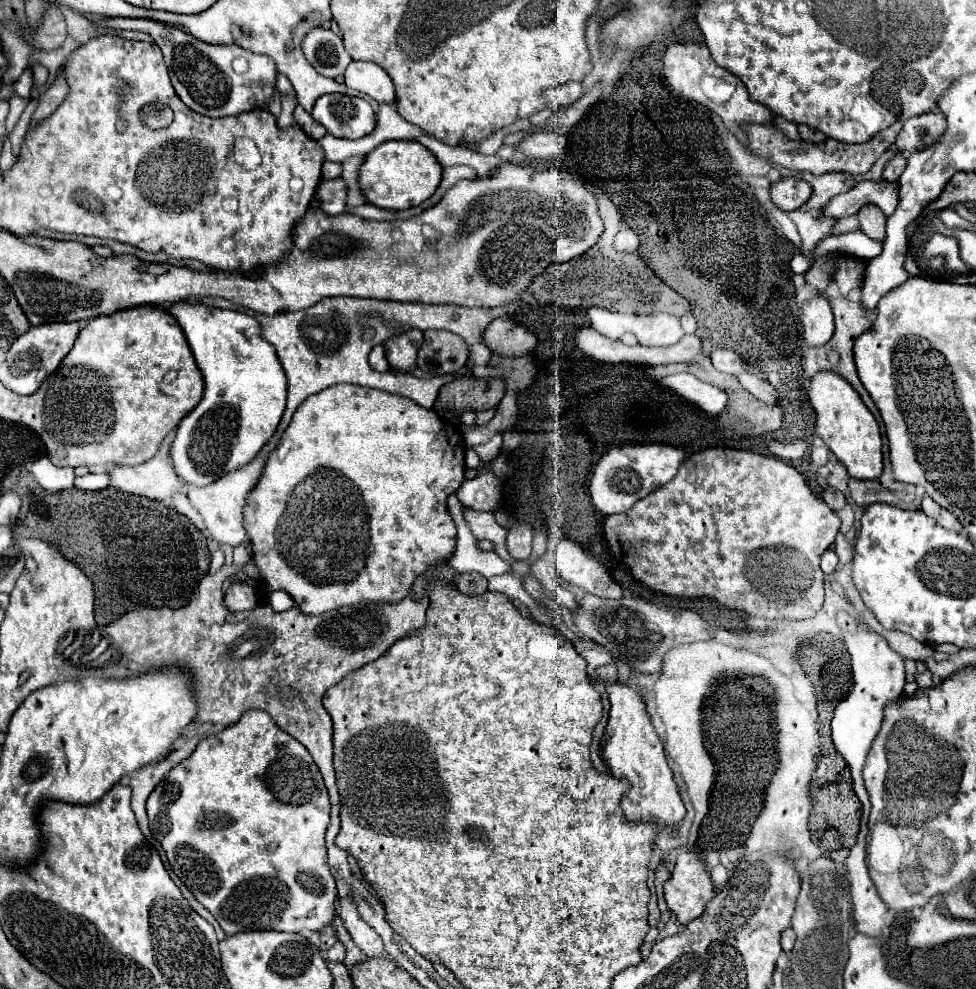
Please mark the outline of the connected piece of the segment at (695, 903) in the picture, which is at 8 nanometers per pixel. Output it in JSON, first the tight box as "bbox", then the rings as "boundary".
{"bbox":[664,852,714,926],"boundary":[[[682,852],[676,860],[676,866],[674,866],[670,878],[664,882],[664,898],[666,898],[668,908],[676,914],[678,922],[682,926],[686,926],[688,922],[696,920],[704,912],[704,908],[712,900],[712,896],[714,896],[714,886],[712,886],[710,874],[706,872],[704,862],[694,852]]]}

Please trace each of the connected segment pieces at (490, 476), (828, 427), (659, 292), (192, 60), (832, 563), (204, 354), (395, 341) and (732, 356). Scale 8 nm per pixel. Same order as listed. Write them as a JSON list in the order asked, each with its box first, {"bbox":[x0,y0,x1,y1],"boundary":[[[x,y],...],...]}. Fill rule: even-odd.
[{"bbox":[458,462,500,512],"boundary":[[[490,462],[480,468],[478,476],[472,480],[464,480],[458,488],[458,500],[472,510],[490,510],[494,512],[500,504],[500,480],[490,470]]]},{"bbox":[810,370,882,480],"boundary":[[[822,370],[812,376],[810,402],[816,412],[816,432],[848,468],[852,478],[874,480],[882,474],[882,436],[872,412],[864,406],[858,392],[836,372]]]},{"bbox":[526,184,690,316],"boundary":[[[592,184],[588,188],[598,196],[598,208],[600,216],[604,220],[604,236],[596,246],[592,246],[582,256],[562,262],[562,264],[550,264],[542,274],[536,276],[536,280],[530,282],[526,294],[534,298],[538,304],[542,304],[542,282],[544,282],[544,306],[546,304],[566,304],[568,290],[572,290],[572,306],[604,306],[612,312],[628,312],[628,314],[652,314],[652,312],[668,312],[672,316],[684,316],[690,312],[690,304],[686,298],[682,298],[678,292],[674,292],[670,286],[666,286],[636,252],[618,252],[614,248],[614,236],[618,234],[620,216],[614,216],[614,202],[610,202],[604,192]]]},{"bbox":[90,16,276,118],"boundary":[[[90,16],[96,28],[120,28],[120,30],[142,30],[154,38],[160,46],[172,86],[180,100],[194,112],[208,118],[236,116],[256,108],[264,108],[276,92],[276,64],[264,54],[250,52],[238,44],[206,44],[196,40],[192,34],[174,26],[154,20],[132,20],[132,18],[96,18]],[[236,62],[246,64],[246,70],[238,70]]]},{"bbox":[822,548,838,574],"boundary":[[[828,548],[824,552],[824,556],[822,556],[822,570],[824,570],[824,574],[832,574],[836,570],[836,564],[838,564],[838,556],[836,556],[836,552],[832,548]]]},{"bbox":[170,302,286,486],"boundary":[[[190,302],[172,304],[170,314],[182,326],[204,376],[204,396],[178,424],[170,456],[184,482],[206,486],[224,472],[248,464],[276,432],[286,408],[286,374],[252,316]]]},{"bbox":[384,330,424,372],"boundary":[[[410,330],[386,340],[384,348],[386,348],[386,358],[390,368],[398,372],[412,372],[416,368],[416,358],[418,358],[422,340],[424,338],[420,330]]]},{"bbox":[712,348,744,376],"boundary":[[[718,348],[712,352],[712,364],[716,370],[738,376],[744,372],[744,360],[740,354],[736,354],[734,350],[728,348]]]}]

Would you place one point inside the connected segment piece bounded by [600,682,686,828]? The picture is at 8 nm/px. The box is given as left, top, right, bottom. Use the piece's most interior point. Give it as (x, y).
(630, 746)

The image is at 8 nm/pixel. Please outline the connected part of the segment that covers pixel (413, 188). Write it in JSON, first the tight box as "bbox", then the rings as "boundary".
{"bbox":[358,140,442,210],"boundary":[[[392,140],[364,156],[358,170],[358,184],[366,202],[384,210],[406,210],[430,198],[440,184],[440,176],[442,168],[428,148],[414,140]]]}

